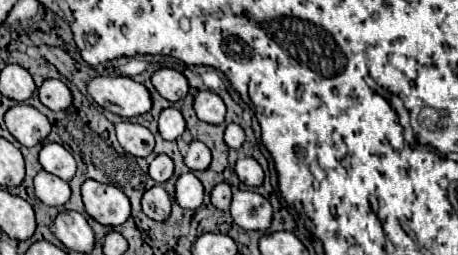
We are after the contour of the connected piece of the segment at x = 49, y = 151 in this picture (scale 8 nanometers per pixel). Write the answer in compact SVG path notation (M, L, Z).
M43 144L43 148L39 150L39 164L43 166L43 170L63 178L63 180L71 180L75 174L75 158L61 146L61 144Z

